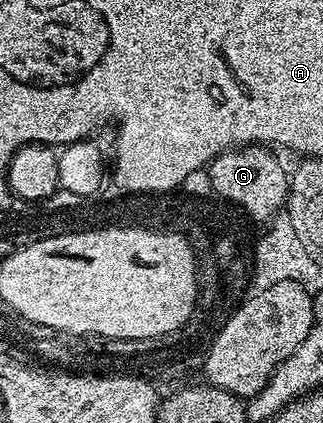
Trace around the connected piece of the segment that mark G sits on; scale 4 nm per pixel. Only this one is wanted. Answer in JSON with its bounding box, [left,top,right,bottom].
[205,145,289,221]

